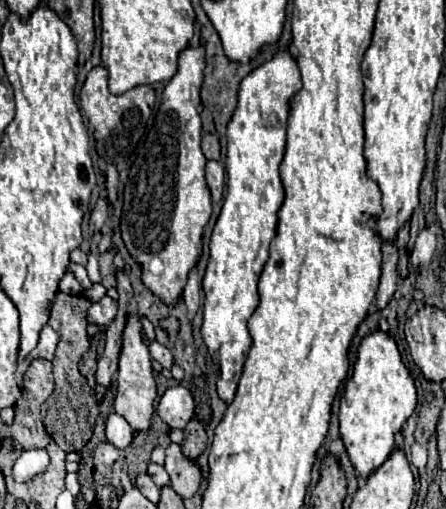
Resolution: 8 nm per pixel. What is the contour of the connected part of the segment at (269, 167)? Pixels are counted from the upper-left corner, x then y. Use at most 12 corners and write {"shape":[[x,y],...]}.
{"shape":[[287,50],[241,80],[201,328],[235,396],[285,198]]}

